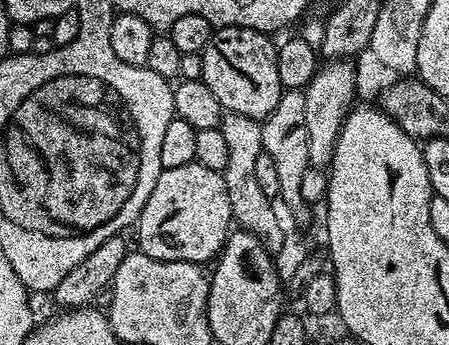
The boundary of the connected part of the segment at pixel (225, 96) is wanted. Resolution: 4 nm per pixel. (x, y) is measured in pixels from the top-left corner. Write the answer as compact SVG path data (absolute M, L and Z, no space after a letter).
M227 26L214 31L211 42L201 51L203 70L201 80L219 98L225 112L243 114L252 120L264 121L279 106L283 91L279 82L277 44L270 33L251 30L243 26Z

